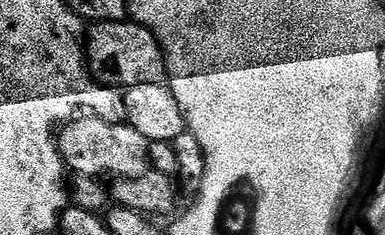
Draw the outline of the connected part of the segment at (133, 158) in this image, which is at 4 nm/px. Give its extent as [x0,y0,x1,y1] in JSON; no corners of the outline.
[57,113,152,180]

